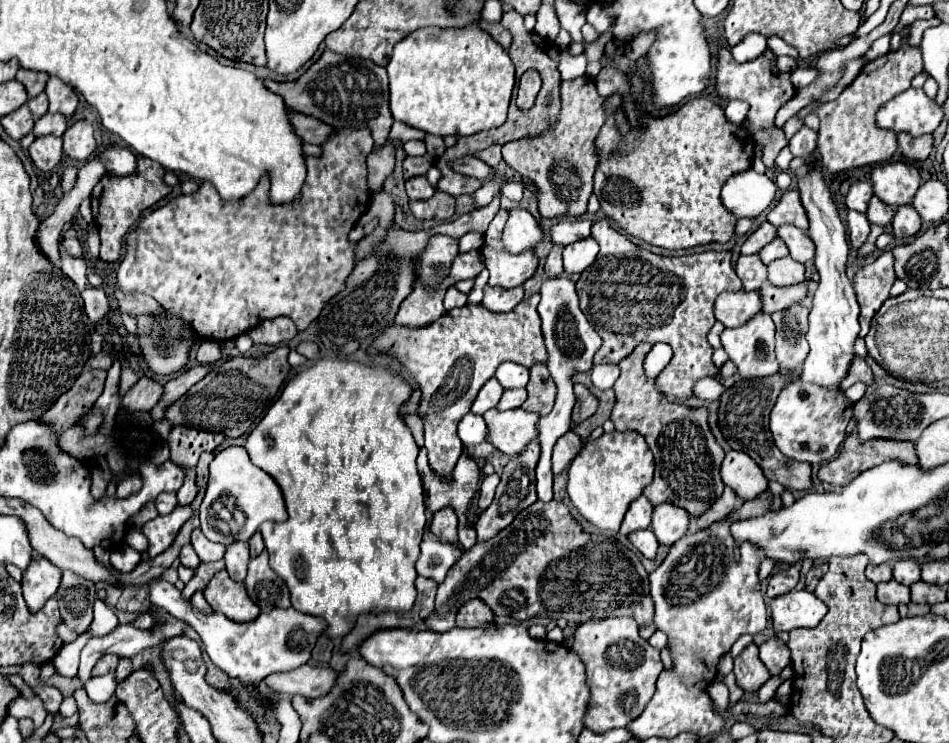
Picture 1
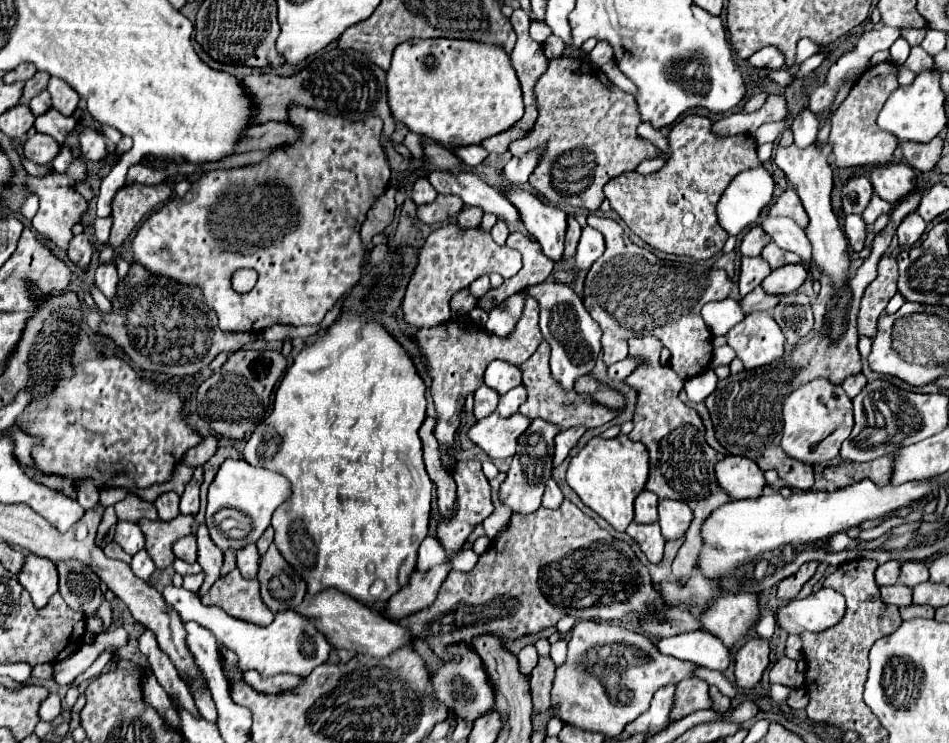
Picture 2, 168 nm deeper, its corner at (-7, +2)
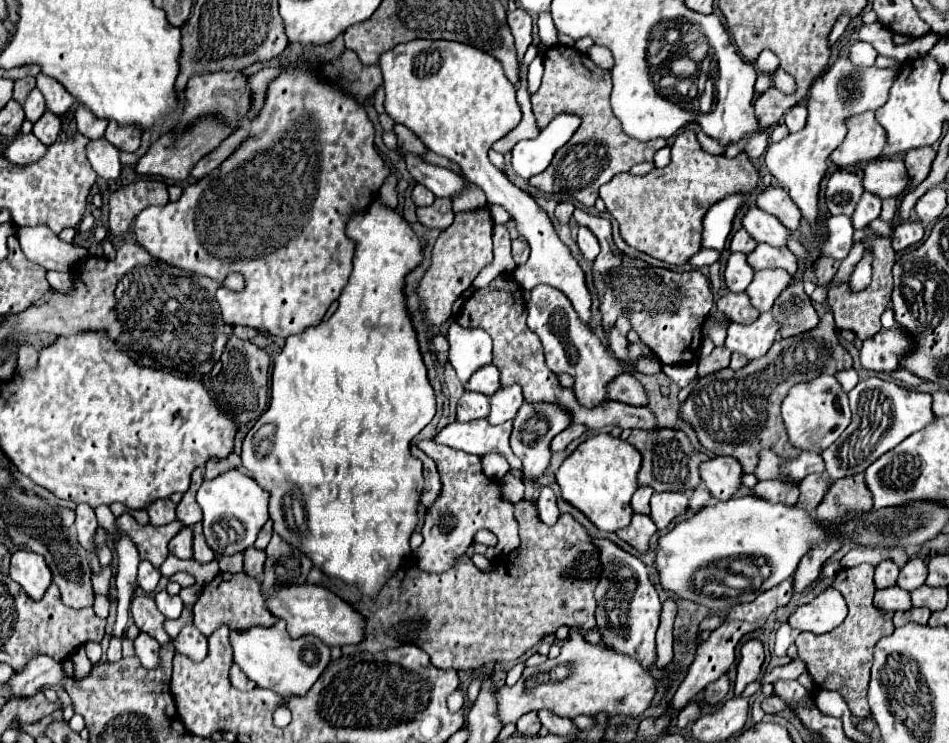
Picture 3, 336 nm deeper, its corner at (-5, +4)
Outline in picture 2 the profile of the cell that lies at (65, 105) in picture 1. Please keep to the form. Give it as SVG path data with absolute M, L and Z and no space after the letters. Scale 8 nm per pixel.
M51 77L49 85L47 85L47 91L51 93L53 107L55 107L57 111L61 111L63 115L71 115L71 113L77 109L79 93L73 91L63 79L59 79L59 77Z

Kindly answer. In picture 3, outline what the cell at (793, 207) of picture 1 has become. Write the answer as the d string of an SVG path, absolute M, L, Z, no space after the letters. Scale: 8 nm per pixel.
M769 187L757 197L757 207L763 209L765 213L775 215L789 231L795 231L799 227L801 211L795 207L791 197L783 187Z

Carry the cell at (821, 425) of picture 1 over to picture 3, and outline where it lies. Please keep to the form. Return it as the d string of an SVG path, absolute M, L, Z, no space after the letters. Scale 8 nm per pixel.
M819 375L811 381L793 385L781 403L781 417L785 421L789 441L803 451L807 449L815 453L827 449L851 423L847 393L843 391L841 383L831 375Z

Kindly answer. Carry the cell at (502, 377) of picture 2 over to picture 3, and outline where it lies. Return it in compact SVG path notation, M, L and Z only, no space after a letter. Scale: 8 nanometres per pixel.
M485 365L477 369L465 383L465 391L475 391L483 395L493 395L499 389L499 371L495 365Z

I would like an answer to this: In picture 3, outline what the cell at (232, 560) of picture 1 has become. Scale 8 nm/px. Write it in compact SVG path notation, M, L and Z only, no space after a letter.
M249 547L243 555L245 555L245 573L251 577L259 577L265 565L265 551Z

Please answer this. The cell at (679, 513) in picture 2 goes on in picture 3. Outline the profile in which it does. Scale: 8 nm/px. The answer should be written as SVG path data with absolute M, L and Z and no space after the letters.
M653 493L649 517L657 529L665 529L677 515L685 513L687 495L685 493Z

